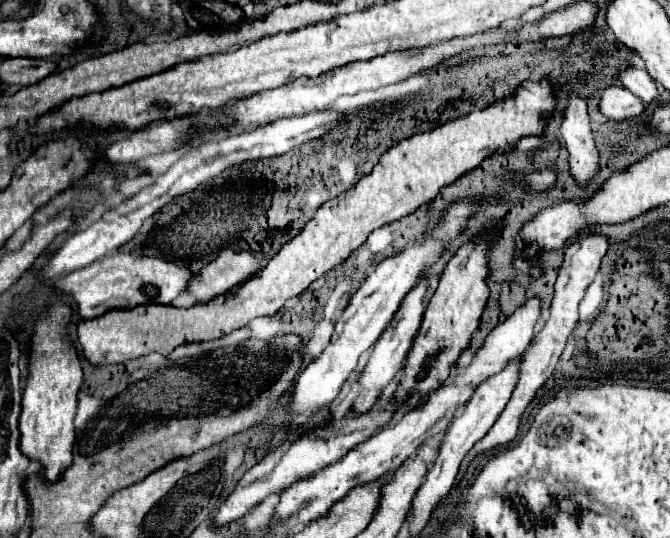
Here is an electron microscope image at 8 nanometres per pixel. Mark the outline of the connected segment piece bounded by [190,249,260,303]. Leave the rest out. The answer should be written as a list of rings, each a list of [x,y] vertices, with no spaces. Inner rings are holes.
[[[222,251],[210,261],[190,283],[190,293],[196,303],[208,303],[216,295],[228,293],[234,285],[248,281],[260,267],[260,259],[248,251]]]

